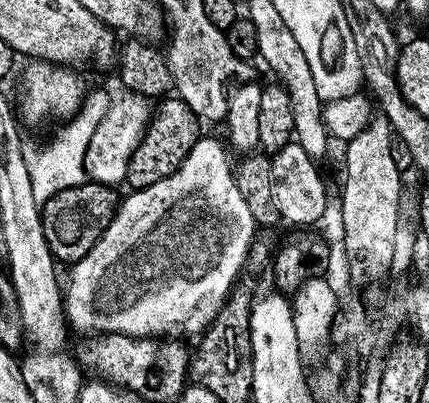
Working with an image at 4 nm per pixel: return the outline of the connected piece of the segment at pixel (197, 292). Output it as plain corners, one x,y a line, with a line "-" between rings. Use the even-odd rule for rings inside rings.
201,137
196,140
194,149
190,149
190,153
182,161
182,165
170,177
166,177
162,181
154,181
154,185
142,187
133,190
132,195
123,196
122,202
117,206
116,215
110,221
110,225
102,233
102,237
90,249
90,253
86,253
86,257
82,257
78,262
71,264
68,275
68,283
66,279
66,294
64,300
64,314
67,322
70,324
71,330
76,331
92,331
88,333
99,333
101,336
109,335
134,335
137,337
164,337
167,331
197,331
203,332
205,328
211,324
216,318
216,314
220,312
220,308
224,306
230,292
233,290
236,278
240,275
240,270
245,270
248,261
248,252
252,250
253,243
242,241
246,237
246,231
255,236
258,231
258,224
254,221
254,217
250,217
249,206
243,200
236,184
236,176
234,174
234,163
228,160
230,151
223,142
220,143
216,139
207,139
-
228,215
238,217
236,219
236,233
238,235
214,235
214,231
220,229
220,225
224,225
226,229
226,221

